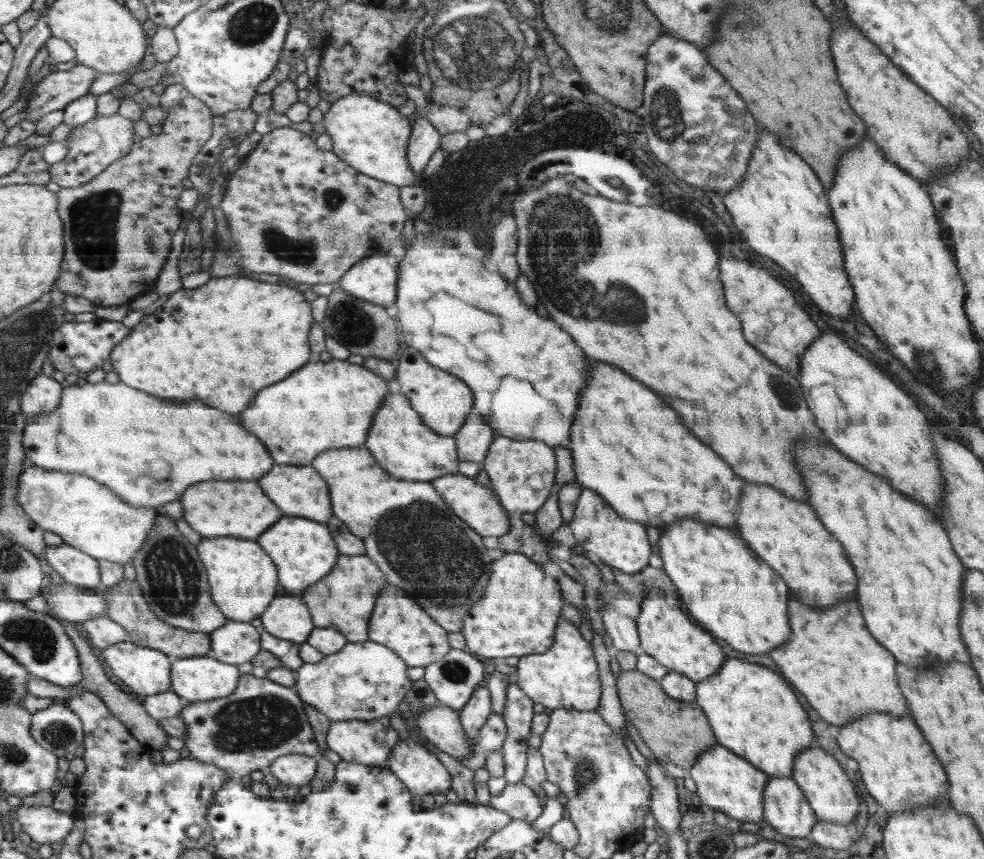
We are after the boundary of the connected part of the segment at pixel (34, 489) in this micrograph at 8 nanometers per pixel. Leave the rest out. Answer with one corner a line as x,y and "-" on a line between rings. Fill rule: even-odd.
34,464
24,470
20,482
19,499
26,512
38,525
55,532
63,538
65,543
91,554
98,560
111,560
122,565
134,562
134,557
140,553
140,549
144,548
148,536
154,529
154,523
161,514
160,510
134,506
134,504
126,502
114,490
86,474
56,472
56,470
48,470
48,468
40,470
40,466

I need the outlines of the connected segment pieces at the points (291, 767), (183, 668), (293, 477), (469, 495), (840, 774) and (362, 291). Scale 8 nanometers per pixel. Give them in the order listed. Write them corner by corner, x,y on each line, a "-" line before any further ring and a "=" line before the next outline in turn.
288,754
267,768
282,784
302,787
314,780
316,760
302,754
=
210,654
174,660
172,678
172,690
194,703
234,694
240,674
236,665
=
276,464
272,470
260,478
260,486
264,486
264,494
276,502
284,515
315,519
316,522
325,523
334,516
334,508
331,506
331,494
326,486
327,482
323,476
310,465
288,465
=
456,472
432,479
430,483
436,488
440,498
444,498
444,502
447,502
451,510
460,518
464,518
464,522
468,522
468,526
478,534
484,537
500,537
508,533
508,518
500,512
500,506
494,500
494,496
488,492
488,488
476,482
474,478
468,478
=
807,748
802,750
794,762
791,778
799,784
807,797
807,802
814,808
815,817
825,822
837,824
852,824
852,820
858,815
858,802
854,788
846,776
846,772
840,768
840,762
824,752
822,748
=
374,254
366,258
337,282
337,286
357,300
388,306
392,310
396,297
396,264
398,258
389,254

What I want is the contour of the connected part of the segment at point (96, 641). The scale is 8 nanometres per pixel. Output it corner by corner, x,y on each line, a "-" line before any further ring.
110,615
84,621
81,626
90,643
101,649
131,640
128,630
120,622
110,618

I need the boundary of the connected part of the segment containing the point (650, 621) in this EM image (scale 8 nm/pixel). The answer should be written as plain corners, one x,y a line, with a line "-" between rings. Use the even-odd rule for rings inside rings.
658,587
648,589
635,621
639,634
635,654
649,654
668,667
668,670
682,673
696,683
714,675
726,660
710,633
698,628
698,624
694,626
694,622
682,609
666,604
664,591

